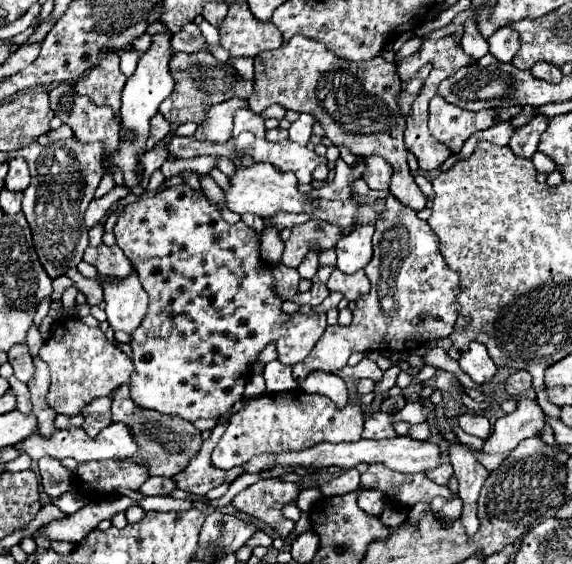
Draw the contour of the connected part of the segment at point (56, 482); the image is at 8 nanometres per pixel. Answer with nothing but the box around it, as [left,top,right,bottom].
[38,458,74,498]

